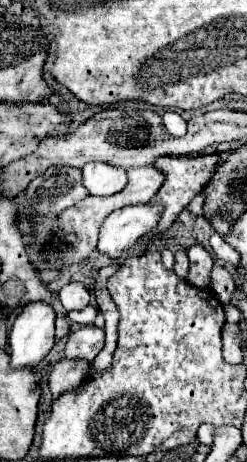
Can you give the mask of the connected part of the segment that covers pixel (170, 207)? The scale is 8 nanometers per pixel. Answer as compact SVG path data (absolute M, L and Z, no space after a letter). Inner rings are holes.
M211 154L211 156L161 156L161 158L157 158L157 160L153 162L153 166L155 166L157 170L161 170L161 174L163 174L163 178L165 178L161 190L155 194L155 196L159 198L159 202L163 204L163 214L161 214L161 218L159 218L159 222L157 222L157 228L153 228L149 234L145 234L141 240L137 240L137 246L135 246L137 254L143 254L143 252L147 250L149 240L151 240L155 234L167 230L167 228L177 220L177 216L179 216L179 212L183 210L183 206L187 206L189 200L195 198L195 196L203 190L203 186L209 182L209 178L211 178L211 174L213 174L217 162L219 162L219 156L215 156L215 154Z

